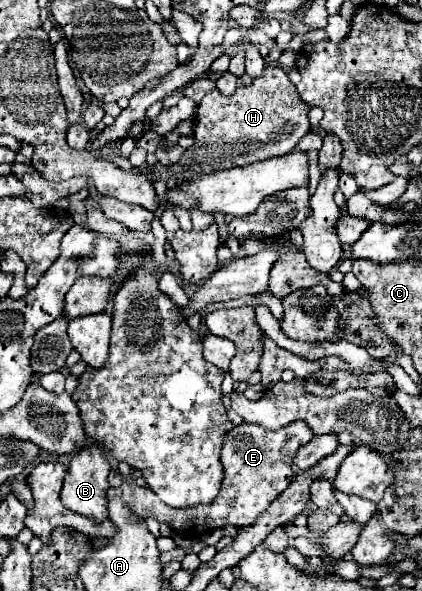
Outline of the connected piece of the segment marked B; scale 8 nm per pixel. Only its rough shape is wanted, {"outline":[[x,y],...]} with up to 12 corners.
{"outline":[[96,444],[68,464],[60,500],[96,522],[108,518],[110,462]]}

